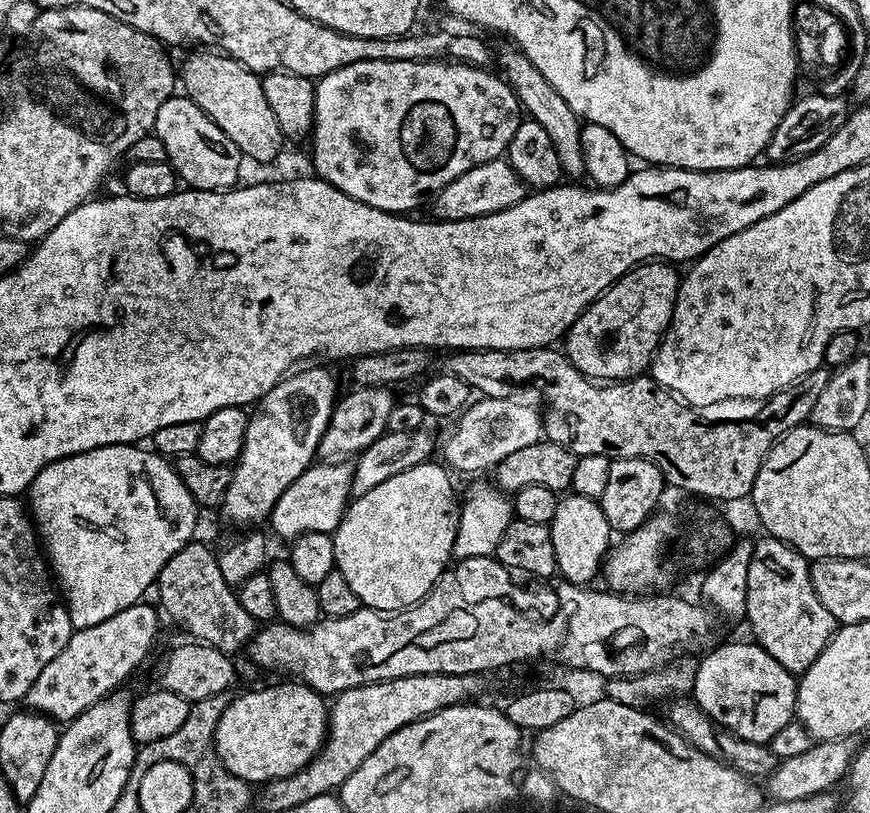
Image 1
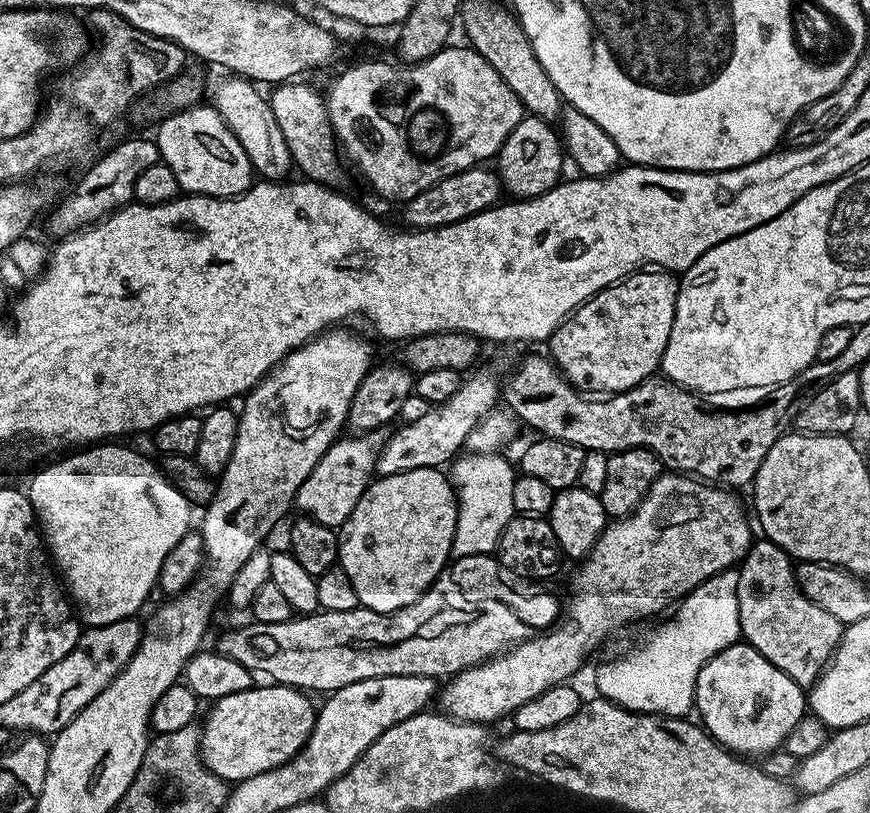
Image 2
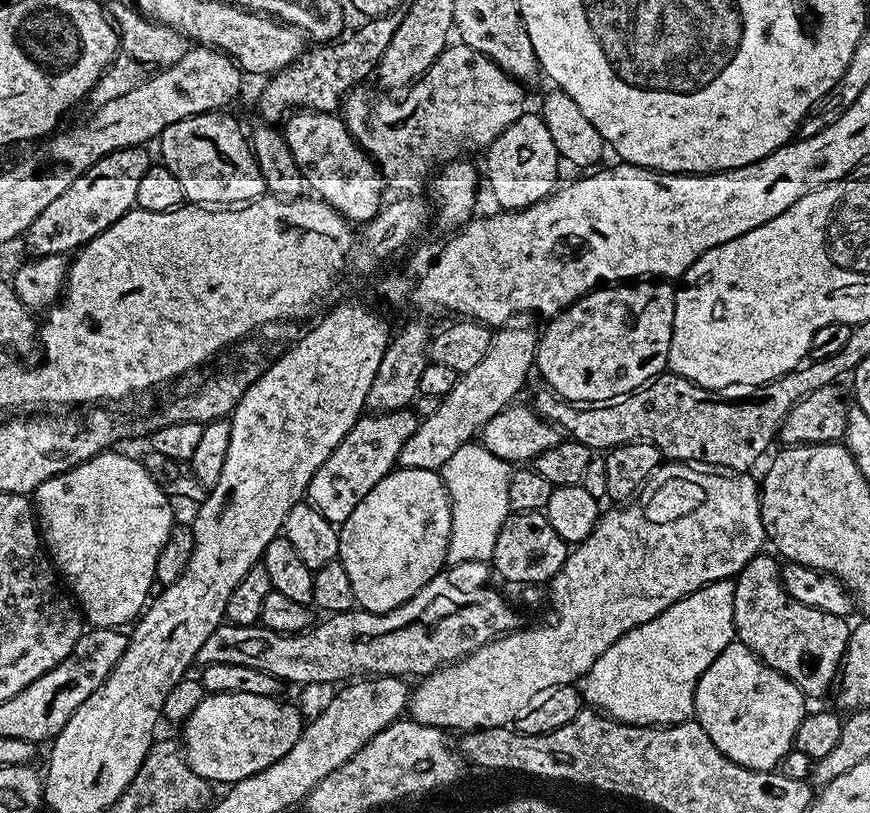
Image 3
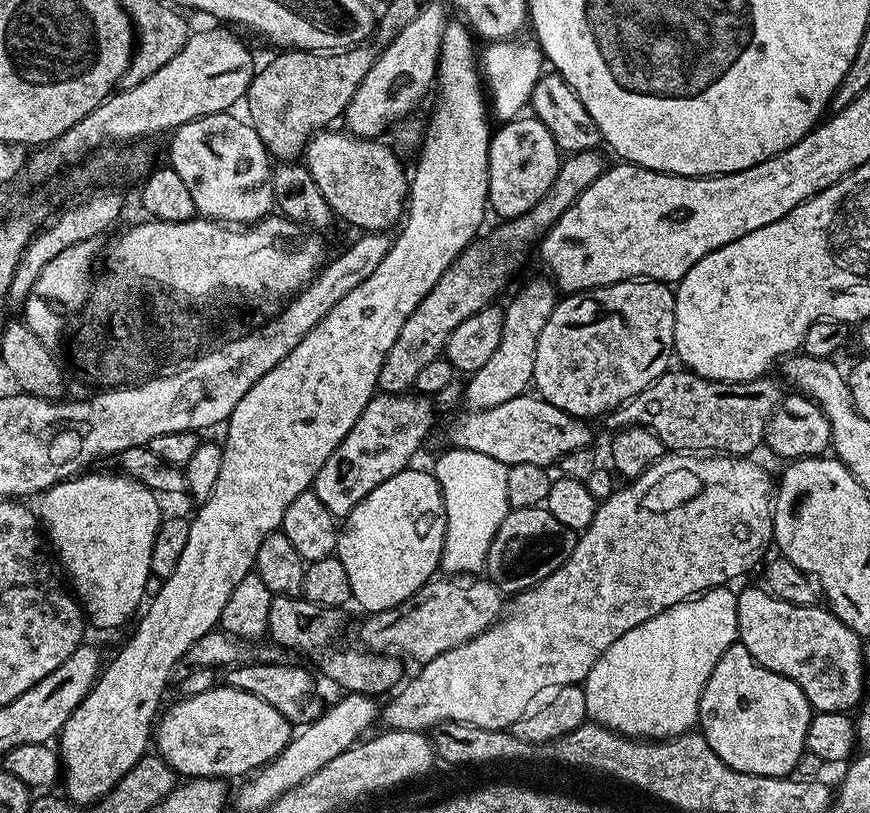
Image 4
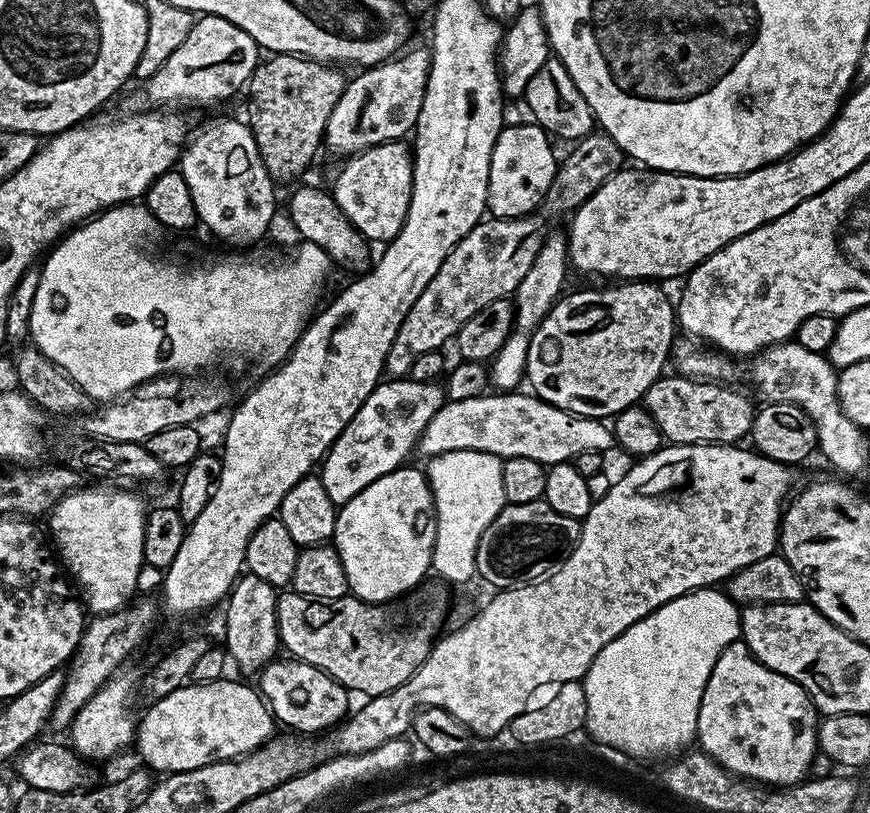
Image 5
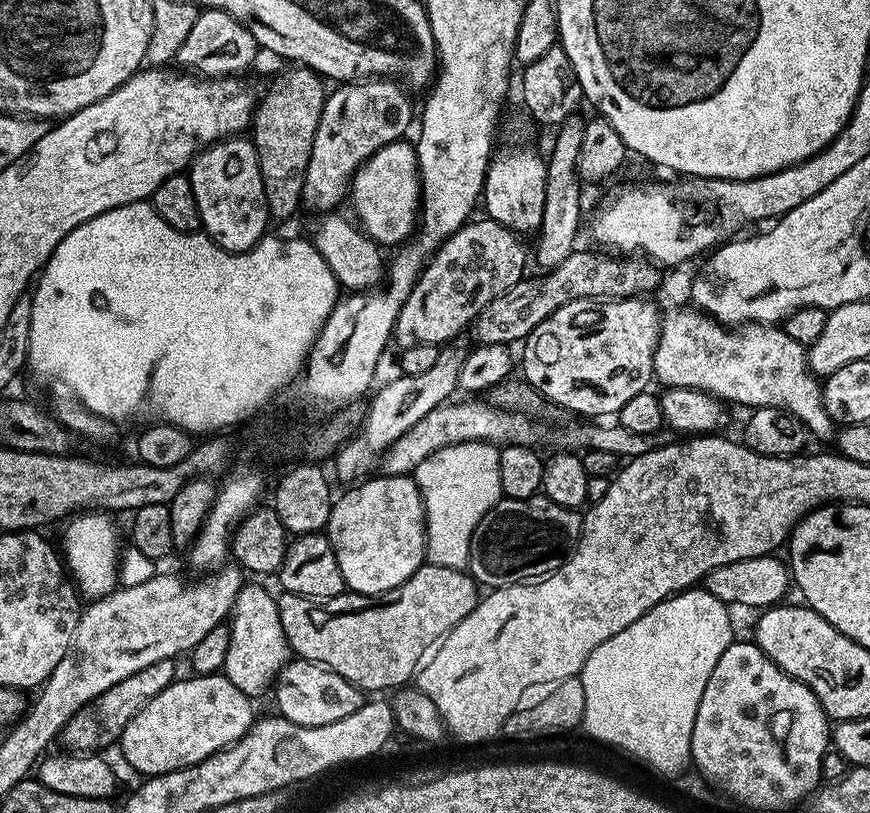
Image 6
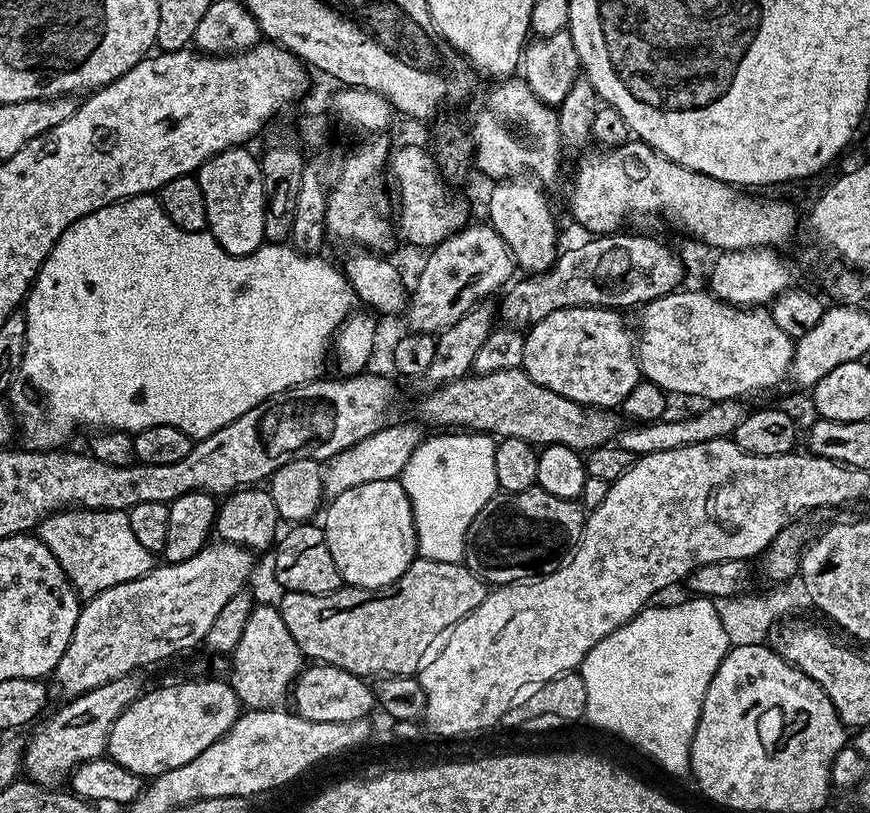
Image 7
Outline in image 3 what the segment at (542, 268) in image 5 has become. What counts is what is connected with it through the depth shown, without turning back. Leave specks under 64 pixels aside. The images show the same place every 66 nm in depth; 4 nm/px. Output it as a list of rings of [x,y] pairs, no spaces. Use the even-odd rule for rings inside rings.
[[[516,323],[497,327],[493,331],[490,350],[482,354],[482,362],[463,372],[454,390],[443,397],[438,410],[417,423],[414,434],[410,434],[410,442],[402,446],[399,467],[421,468],[431,472],[443,469],[444,464],[450,462],[450,457],[463,444],[469,443],[490,422],[490,418],[494,418],[494,414],[515,401],[512,399],[523,390],[528,375],[533,375],[538,343],[537,329]]]

